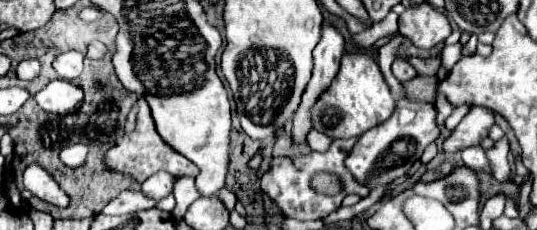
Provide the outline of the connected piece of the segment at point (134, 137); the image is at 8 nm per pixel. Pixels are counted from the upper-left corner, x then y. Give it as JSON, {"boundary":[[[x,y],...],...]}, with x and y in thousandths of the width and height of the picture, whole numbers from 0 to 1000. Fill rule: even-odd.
{"boundary":[[[263,422],[259,439],[259,491],[255,491],[255,543],[244,578],[233,578],[225,622],[218,622],[214,639],[207,639],[199,665],[196,665],[196,726],[203,743],[214,743],[214,752],[229,752],[229,761],[240,761],[248,770],[251,787],[266,796],[270,778],[277,778],[285,752],[292,743],[311,743],[318,761],[367,761],[371,735],[348,700],[348,683],[333,674],[326,648],[318,648],[300,596],[296,578],[289,570],[289,543],[285,543],[285,509],[281,509],[281,483],[277,483],[277,457],[274,439]]]}

